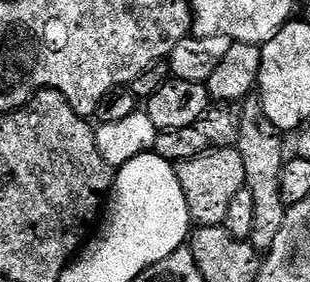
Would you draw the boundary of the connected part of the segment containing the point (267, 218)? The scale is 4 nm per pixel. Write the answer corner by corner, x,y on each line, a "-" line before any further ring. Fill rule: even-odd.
253,95
243,102
240,109
240,130
235,148
242,155
242,167
246,167
245,186
254,199
254,231
250,238
257,251
267,251
274,247
274,238
282,227
285,206
282,203
282,187
280,176
284,170
286,154
281,130
266,119
266,111
262,107
259,96

